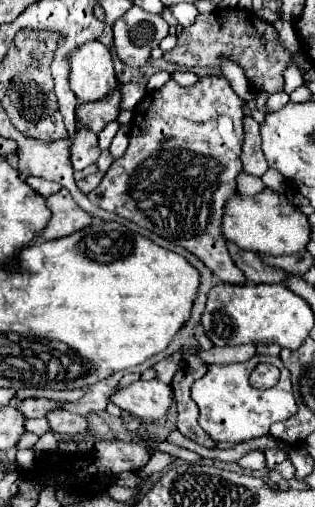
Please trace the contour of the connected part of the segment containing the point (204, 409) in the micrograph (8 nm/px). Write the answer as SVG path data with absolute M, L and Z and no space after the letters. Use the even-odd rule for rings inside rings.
M255 354L247 362L235 364L209 364L207 374L193 382L191 398L199 406L199 426L215 442L245 442L269 434L269 426L283 422L297 412L297 404L291 392L289 370L283 366L279 356ZM259 362L271 362L281 370L279 382L269 390L257 390L249 384L249 374Z

